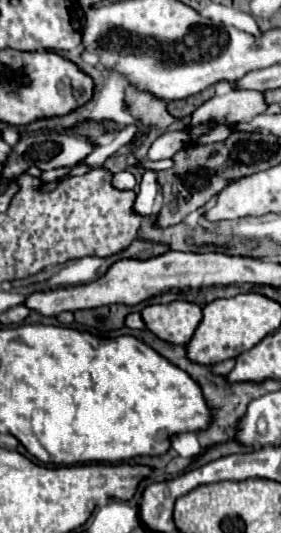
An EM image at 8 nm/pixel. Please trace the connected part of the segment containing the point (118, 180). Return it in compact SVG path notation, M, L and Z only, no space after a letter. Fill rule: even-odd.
M123 170L123 172L119 172L119 174L113 174L111 184L113 184L113 188L117 188L117 190L133 190L136 185L136 179L133 178L133 174L131 174L129 170Z

